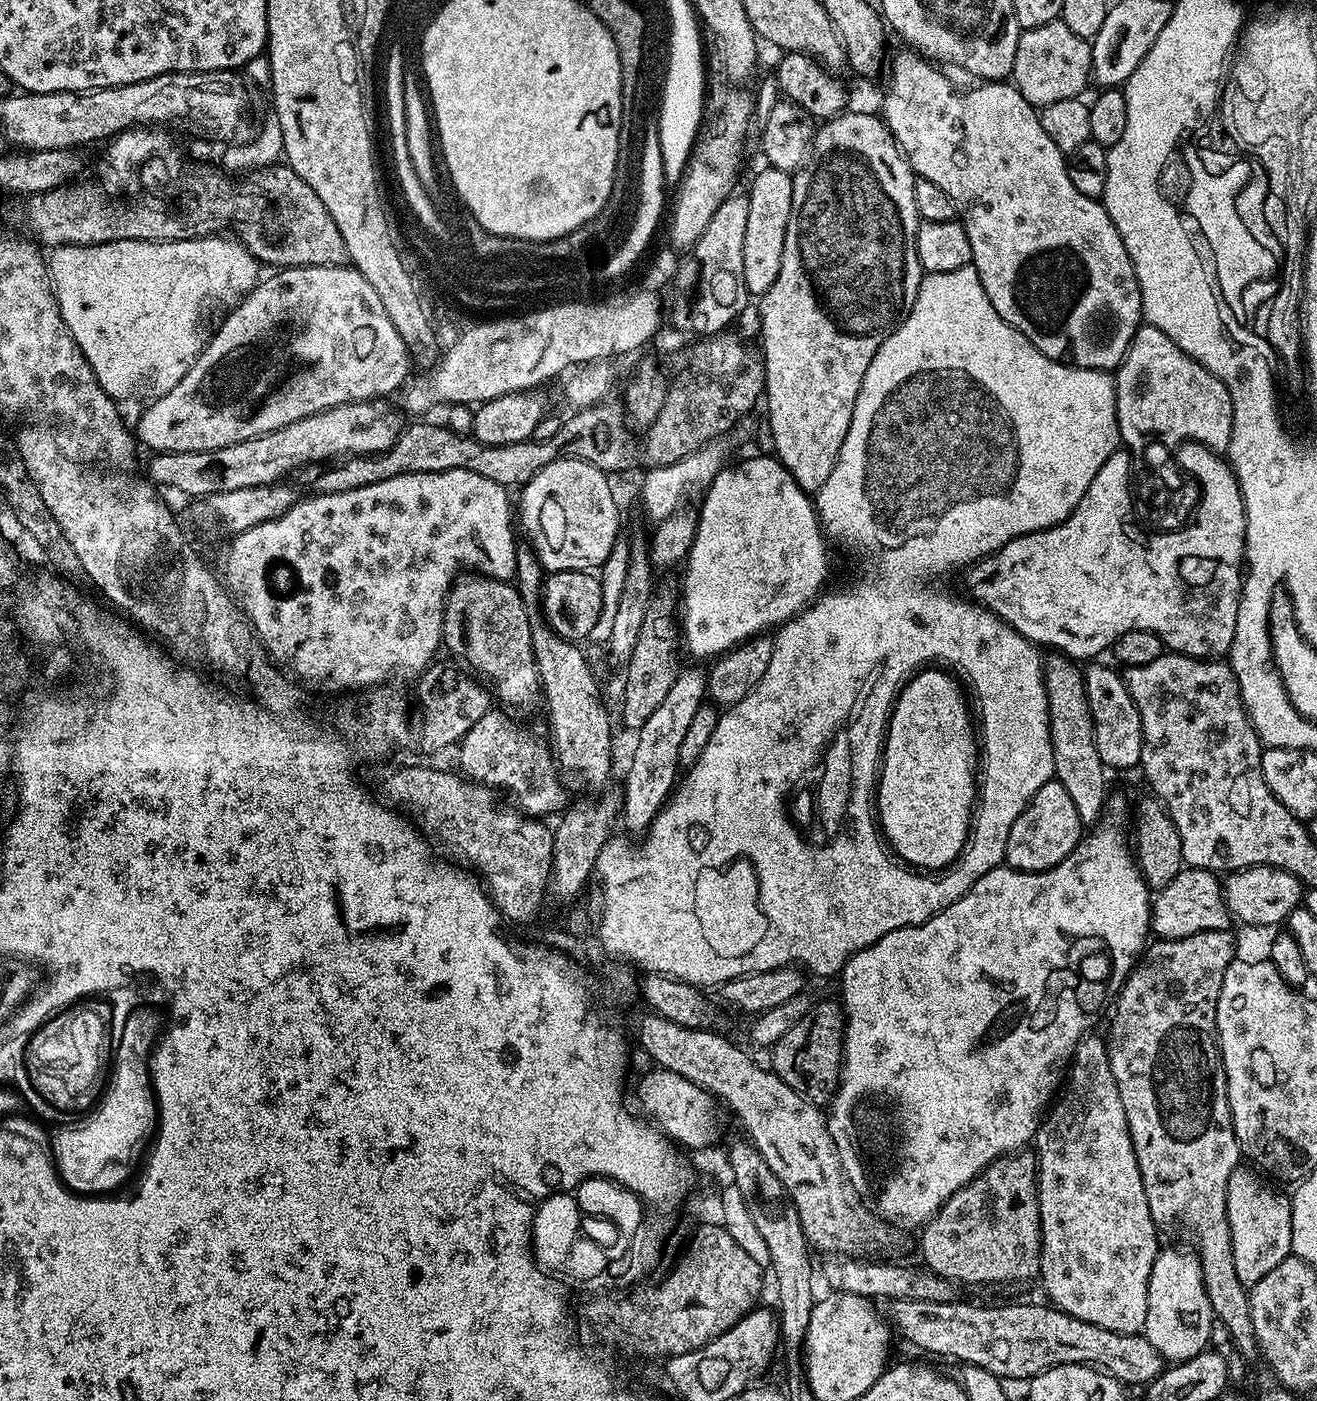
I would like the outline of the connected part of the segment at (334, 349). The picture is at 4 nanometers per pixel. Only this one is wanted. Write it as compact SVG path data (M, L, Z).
M327 264L308 268L281 268L271 274L273 276L265 275L256 287L229 311L231 313L216 334L209 337L203 351L200 352L190 370L183 375L181 382L178 382L177 386L174 386L167 394L155 397L149 403L151 405L143 412L137 428L134 428L137 441L143 447L145 445L150 448L149 451L155 453L209 452L252 439L252 437L277 432L282 426L290 426L290 422L298 422L302 418L313 416L327 408L343 404L357 404L360 400L391 397L391 392L400 383L399 388L409 379L408 371L414 368L414 361L408 355L408 348L402 340L402 334L398 334L398 330L394 330L394 322L390 322L390 314L386 314L386 306L382 306L382 301L378 298L374 286L370 286L370 282L366 282L366 278L359 270L351 266Z

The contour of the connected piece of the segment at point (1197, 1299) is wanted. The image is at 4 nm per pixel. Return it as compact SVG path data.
M1161 1247L1150 1270L1146 1322L1142 1335L1168 1362L1195 1360L1209 1347L1212 1338L1212 1307L1195 1251Z

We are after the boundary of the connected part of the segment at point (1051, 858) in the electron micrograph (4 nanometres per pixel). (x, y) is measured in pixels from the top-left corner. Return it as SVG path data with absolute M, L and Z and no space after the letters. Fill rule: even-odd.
M1053 778L1046 782L1046 786L1042 786L1042 790L1038 790L1038 794L1034 794L1026 810L1014 822L1014 826L1010 826L1010 838L1006 838L1004 864L1020 872L1045 872L1058 866L1058 862L1062 862L1066 854L1076 849L1081 838L1082 825L1077 807L1062 782Z

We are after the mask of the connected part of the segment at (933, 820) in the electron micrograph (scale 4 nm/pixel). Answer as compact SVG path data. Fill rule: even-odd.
M936 666L925 667L901 687L886 725L882 767L874 792L878 805L878 828L883 839L890 848L892 843L891 851L905 865L916 870L947 869L963 853L964 845L968 842L974 805L978 800L978 732L974 727L973 713L972 716L968 713L970 700L955 675L947 676L939 670L944 671Z

